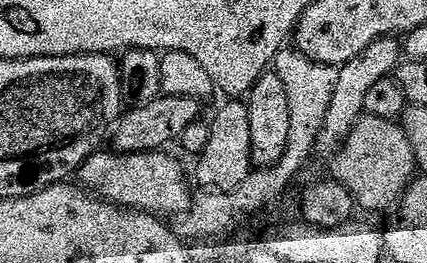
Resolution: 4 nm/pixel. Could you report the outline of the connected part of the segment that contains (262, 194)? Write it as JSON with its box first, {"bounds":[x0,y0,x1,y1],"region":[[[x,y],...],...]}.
{"bounds":[233,48,338,215],"region":[[[297,48],[279,50],[272,63],[272,70],[280,76],[280,81],[288,92],[288,112],[292,119],[292,126],[288,131],[288,148],[284,148],[284,156],[280,156],[280,160],[273,166],[255,169],[246,177],[244,184],[240,184],[237,190],[233,191],[234,209],[239,215],[254,214],[257,210],[272,205],[305,166],[310,153],[315,153],[318,133],[322,131],[324,116],[328,112],[328,104],[332,102],[332,92],[336,88],[338,67],[312,60],[301,54]]]}

